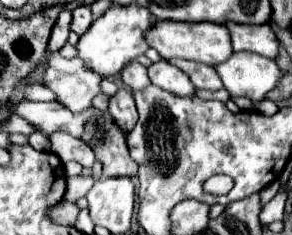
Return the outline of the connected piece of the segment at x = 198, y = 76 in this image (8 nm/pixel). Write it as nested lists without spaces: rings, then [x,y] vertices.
[[[175,59],[171,63],[177,65],[181,71],[185,71],[197,89],[211,89],[211,91],[223,89],[223,83],[219,75],[213,71],[213,67],[207,67],[197,61],[185,61],[185,59]]]

